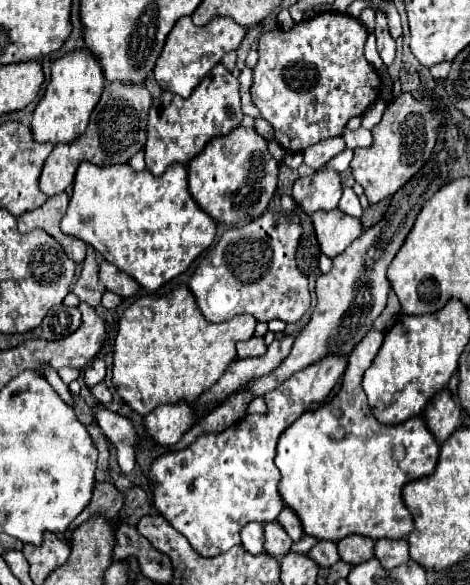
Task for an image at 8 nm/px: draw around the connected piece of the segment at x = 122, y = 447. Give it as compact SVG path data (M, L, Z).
M98 408L92 416L94 416L94 422L106 434L106 438L116 446L118 464L120 464L122 474L128 474L134 468L134 448L140 442L132 422L106 408Z

